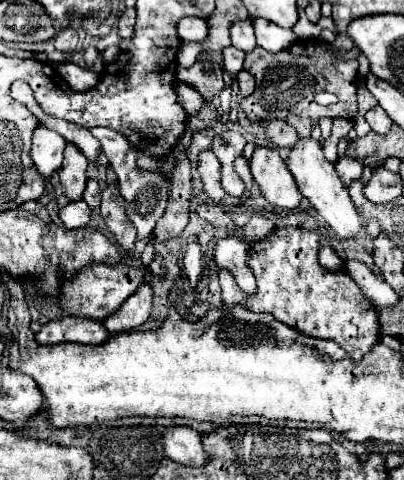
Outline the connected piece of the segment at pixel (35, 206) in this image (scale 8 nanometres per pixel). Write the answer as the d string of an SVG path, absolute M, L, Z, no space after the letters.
M26 201L26 203L22 205L22 209L28 209L28 211L36 213L36 215L38 215L42 221L50 221L50 215L48 215L46 207L44 207L40 201Z

